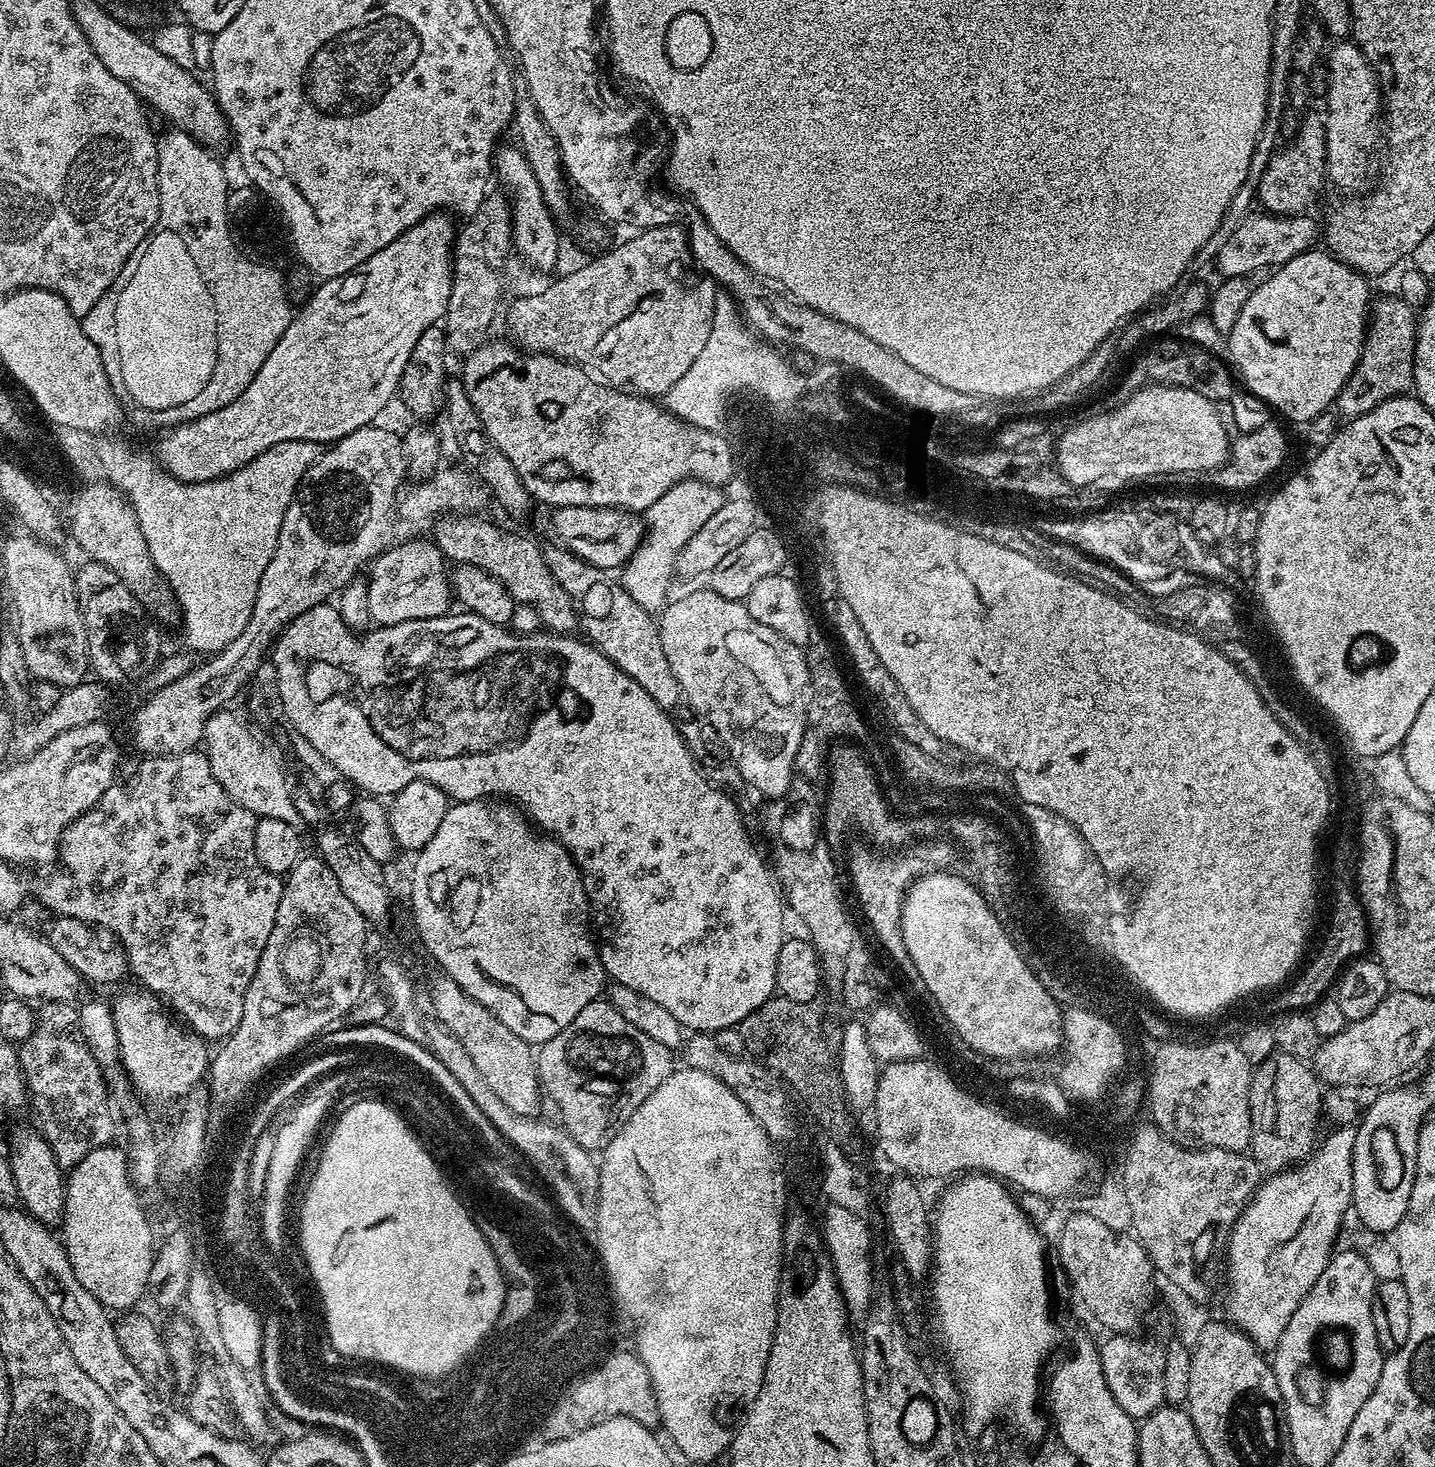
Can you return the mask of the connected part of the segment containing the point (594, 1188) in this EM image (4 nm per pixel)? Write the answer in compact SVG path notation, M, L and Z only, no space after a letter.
M495 1096L492 1102L493 1108L488 1106L483 1111L495 1135L506 1139L525 1161L529 1160L536 1167L537 1174L552 1187L552 1192L560 1203L559 1211L573 1225L581 1230L595 1229L600 1170L593 1153L578 1146L578 1142L574 1142L574 1138L570 1138L570 1134L564 1131L563 1127L550 1124L536 1116L514 1114L514 1110L502 1103L502 1098Z

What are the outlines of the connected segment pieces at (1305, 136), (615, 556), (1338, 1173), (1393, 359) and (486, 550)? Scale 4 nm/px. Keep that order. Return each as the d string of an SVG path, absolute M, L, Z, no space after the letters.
M1319 115L1308 116L1300 124L1296 137L1284 149L1273 151L1268 158L1268 165L1260 180L1255 181L1256 196L1260 199L1259 207L1274 216L1298 216L1309 211L1308 207L1320 196L1320 190L1326 185L1328 159L1326 158L1326 138L1324 137L1324 122Z
M566 506L551 514L552 532L556 535L553 537L578 558L605 570L616 570L627 564L645 535L645 521L637 513L622 508Z
M1333 1127L1333 1131L1328 1137L1325 1135L1319 1141L1318 1147L1307 1160L1303 1161L1299 1166L1293 1166L1284 1169L1282 1172L1273 1172L1261 1183L1255 1194L1252 1195L1248 1205L1242 1210L1242 1214L1237 1218L1235 1226L1229 1232L1226 1241L1226 1252L1228 1248L1228 1301L1225 1302L1224 1308L1228 1311L1226 1315L1227 1323L1234 1325L1239 1332L1244 1332L1250 1337L1261 1350L1275 1349L1276 1343L1282 1338L1282 1334L1286 1330L1286 1326L1290 1322L1290 1318L1294 1318L1294 1310L1298 1310L1298 1306L1302 1302L1302 1298L1306 1298L1306 1294L1310 1290L1310 1286L1314 1286L1314 1282L1318 1282L1318 1278L1322 1274L1322 1270L1326 1270L1329 1260L1334 1255L1334 1249L1337 1247L1336 1235L1340 1232L1340 1223L1344 1220L1344 1215L1349 1215L1352 1208L1352 1191L1354 1190L1354 1142L1356 1141L1355 1127Z
M1392 294L1371 305L1368 330L1364 333L1364 349L1334 405L1341 417L1366 414L1374 410L1374 406L1395 396L1403 396L1413 387L1417 323L1417 313L1406 306L1399 295Z
M445 514L436 521L434 525L434 542L440 547L441 552L449 561L456 564L473 564L489 572L502 586L506 586L509 594L516 599L518 604L529 604L538 610L540 623L545 629L572 634L578 628L578 613L572 604L570 594L558 586L554 574L550 574L550 566L546 566L544 553L541 545L535 544L528 536L523 536L520 532L511 532L508 528L499 528L496 524L491 524L488 520L483 520L480 514Z

